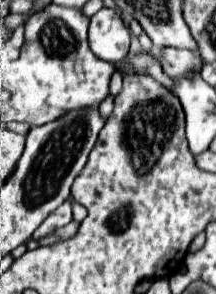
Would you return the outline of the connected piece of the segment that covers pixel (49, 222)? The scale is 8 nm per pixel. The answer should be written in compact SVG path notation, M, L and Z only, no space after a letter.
M67 200L67 202L63 202L59 208L55 208L55 210L43 220L43 224L35 230L33 238L39 240L39 238L43 238L45 234L49 234L49 232L53 232L53 230L69 224L71 220L73 220L73 218L71 218L71 200Z

